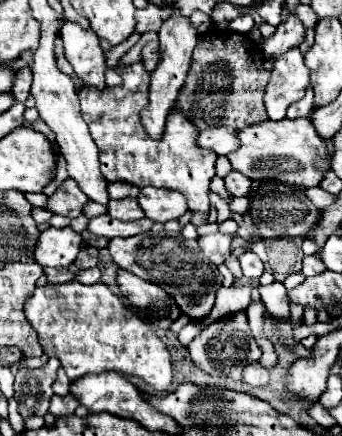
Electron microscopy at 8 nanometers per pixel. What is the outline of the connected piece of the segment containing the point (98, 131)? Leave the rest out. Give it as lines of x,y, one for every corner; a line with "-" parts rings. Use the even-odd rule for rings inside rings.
140,65
118,67
122,85
106,87
104,91
82,89
78,93
82,105
82,117
90,129
90,135
100,151
100,171
106,181
126,181
136,187
164,187
180,191
188,201
188,211
196,227
206,225
210,211
210,181
216,175
216,153
200,149
196,145
198,129
176,109
168,115
166,131
160,141
152,141
142,129
140,111
148,105
150,73

